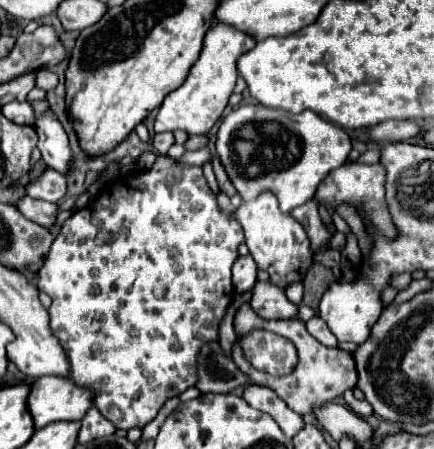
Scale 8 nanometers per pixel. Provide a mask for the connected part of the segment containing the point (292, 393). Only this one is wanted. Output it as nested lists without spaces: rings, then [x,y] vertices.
[[[244,303],[236,317],[234,317],[234,331],[236,335],[248,335],[248,331],[254,331],[254,329],[266,329],[266,331],[272,331],[288,341],[294,343],[296,347],[296,353],[298,353],[298,365],[294,367],[292,373],[282,377],[273,377],[267,373],[260,372],[252,367],[248,363],[248,359],[244,359],[244,351],[238,343],[232,345],[232,357],[236,361],[238,368],[245,374],[252,383],[263,385],[271,388],[275,393],[296,413],[300,415],[308,415],[314,411],[314,407],[320,407],[336,397],[340,397],[346,389],[352,389],[356,387],[358,383],[358,373],[356,373],[356,361],[352,357],[352,353],[346,353],[342,349],[330,349],[330,347],[324,347],[322,343],[318,343],[308,331],[306,331],[306,325],[304,321],[300,319],[286,319],[286,321],[266,321],[266,319],[260,319],[248,303]]]

